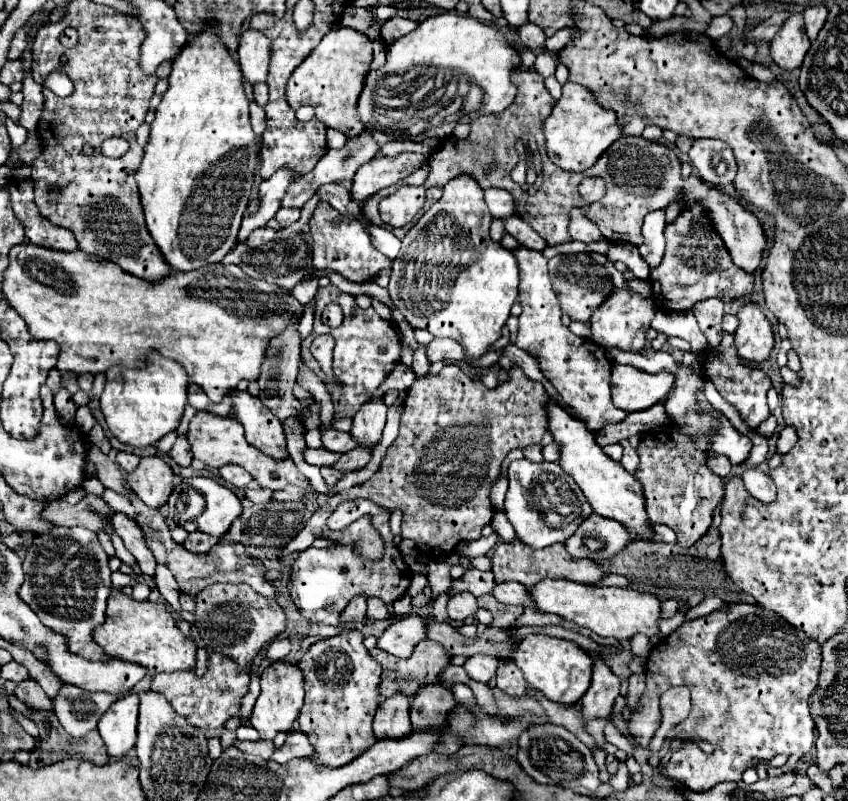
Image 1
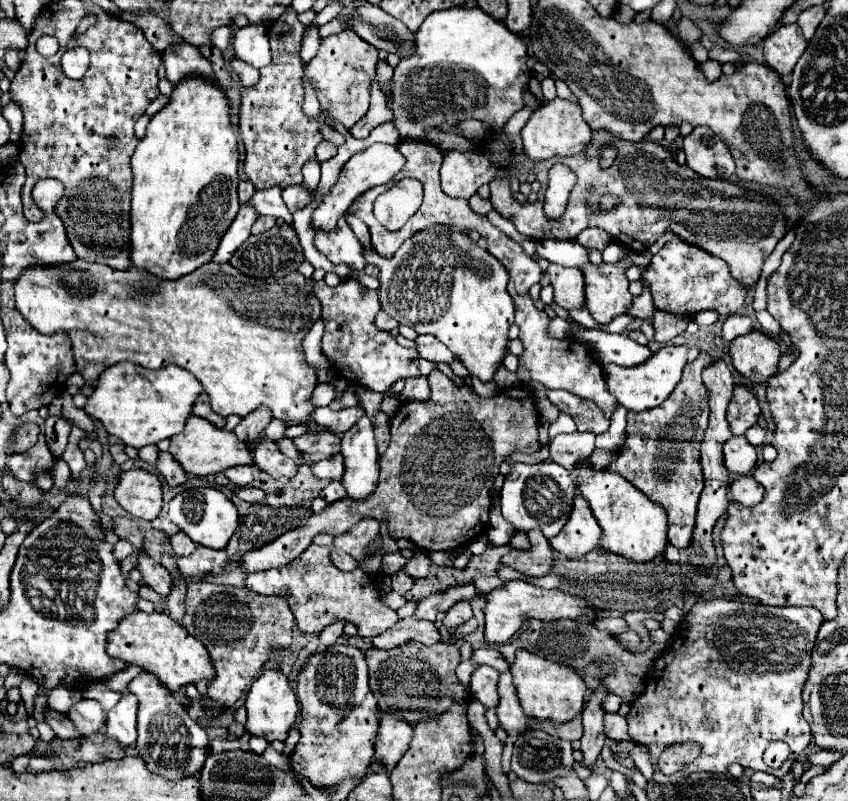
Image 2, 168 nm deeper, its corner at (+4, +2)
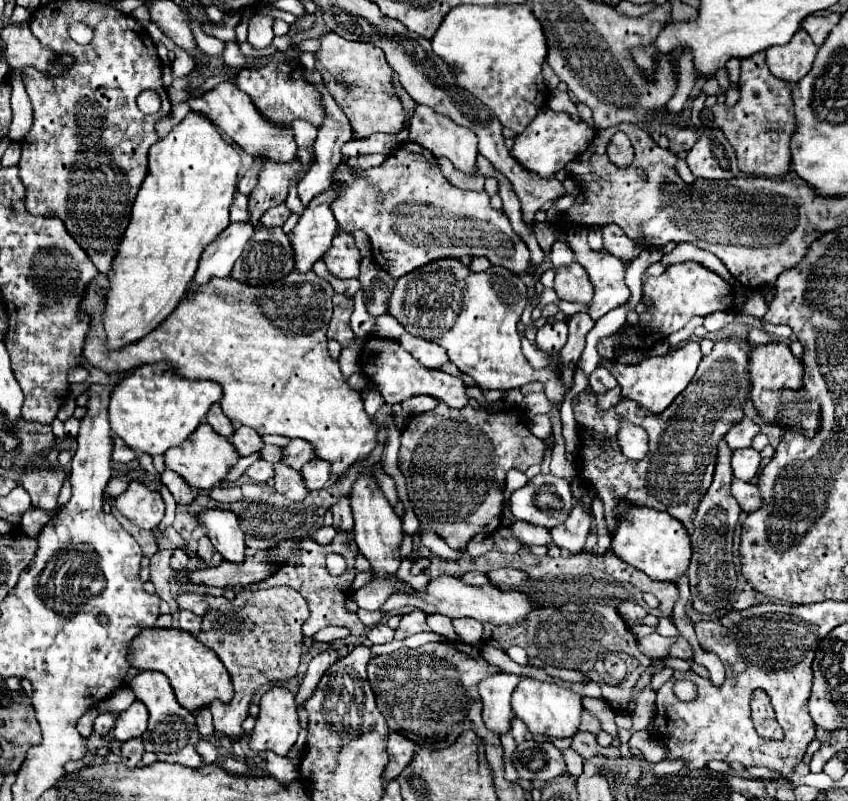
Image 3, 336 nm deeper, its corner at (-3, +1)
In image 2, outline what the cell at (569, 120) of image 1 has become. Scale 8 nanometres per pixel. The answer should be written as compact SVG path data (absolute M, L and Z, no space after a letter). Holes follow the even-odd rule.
M556 98L552 102L544 102L540 108L532 112L530 120L522 128L522 140L524 140L522 152L530 160L540 162L540 160L550 160L554 156L572 156L572 154L582 152L592 140L592 130L584 122L578 102Z

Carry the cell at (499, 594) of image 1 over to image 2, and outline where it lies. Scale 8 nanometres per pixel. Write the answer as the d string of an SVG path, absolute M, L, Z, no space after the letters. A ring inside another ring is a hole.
M474 576L472 584L476 584L478 592L490 592L490 590L498 588L502 584L502 580L498 576Z

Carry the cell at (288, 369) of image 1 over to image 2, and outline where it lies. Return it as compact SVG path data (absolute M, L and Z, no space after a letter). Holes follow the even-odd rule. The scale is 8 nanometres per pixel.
M260 408L260 410L252 412L250 416L242 418L240 424L234 428L234 434L244 442L252 442L268 426L268 422L270 422L270 412Z

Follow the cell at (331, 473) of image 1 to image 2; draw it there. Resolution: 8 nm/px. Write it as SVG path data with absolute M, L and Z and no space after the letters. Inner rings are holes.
M334 480L334 482L330 482L330 484L322 490L322 494L320 494L320 496L324 498L324 502L326 502L326 504L334 504L334 502L338 502L338 500L346 498L346 492L344 492L342 484Z

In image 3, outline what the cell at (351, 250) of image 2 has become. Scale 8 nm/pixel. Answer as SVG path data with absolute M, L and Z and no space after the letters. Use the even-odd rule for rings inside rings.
M339 231L333 239L333 245L325 251L323 261L327 263L327 269L339 279L359 277L361 253L355 247L353 235L347 231Z

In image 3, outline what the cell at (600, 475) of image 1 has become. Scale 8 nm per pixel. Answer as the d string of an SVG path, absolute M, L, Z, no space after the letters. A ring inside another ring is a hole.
M619 501L617 521L617 529L611 535L611 551L619 559L657 581L677 581L687 571L691 559L689 535L685 533L683 525L679 525L679 521L675 521L669 513Z

